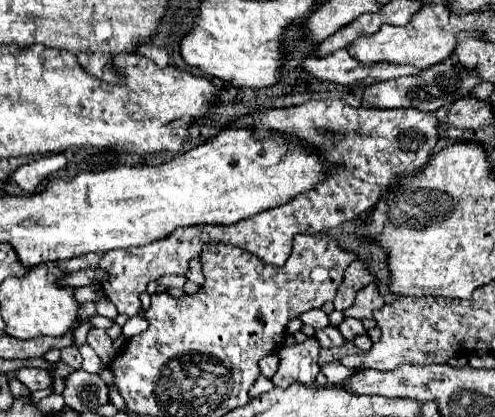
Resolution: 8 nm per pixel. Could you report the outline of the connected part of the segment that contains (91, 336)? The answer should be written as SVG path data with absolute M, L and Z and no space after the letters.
M95 327L89 329L89 333L87 333L87 345L97 353L97 357L105 365L109 365L111 357L117 355L115 349L113 349L113 345L111 345L111 337L107 335L105 329L95 329Z

